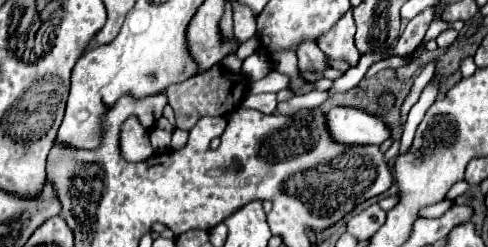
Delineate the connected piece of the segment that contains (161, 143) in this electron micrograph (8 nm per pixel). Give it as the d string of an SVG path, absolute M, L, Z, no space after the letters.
M154 128L150 132L150 144L154 150L168 150L170 148L170 136L172 132L164 132L164 130L158 130Z

